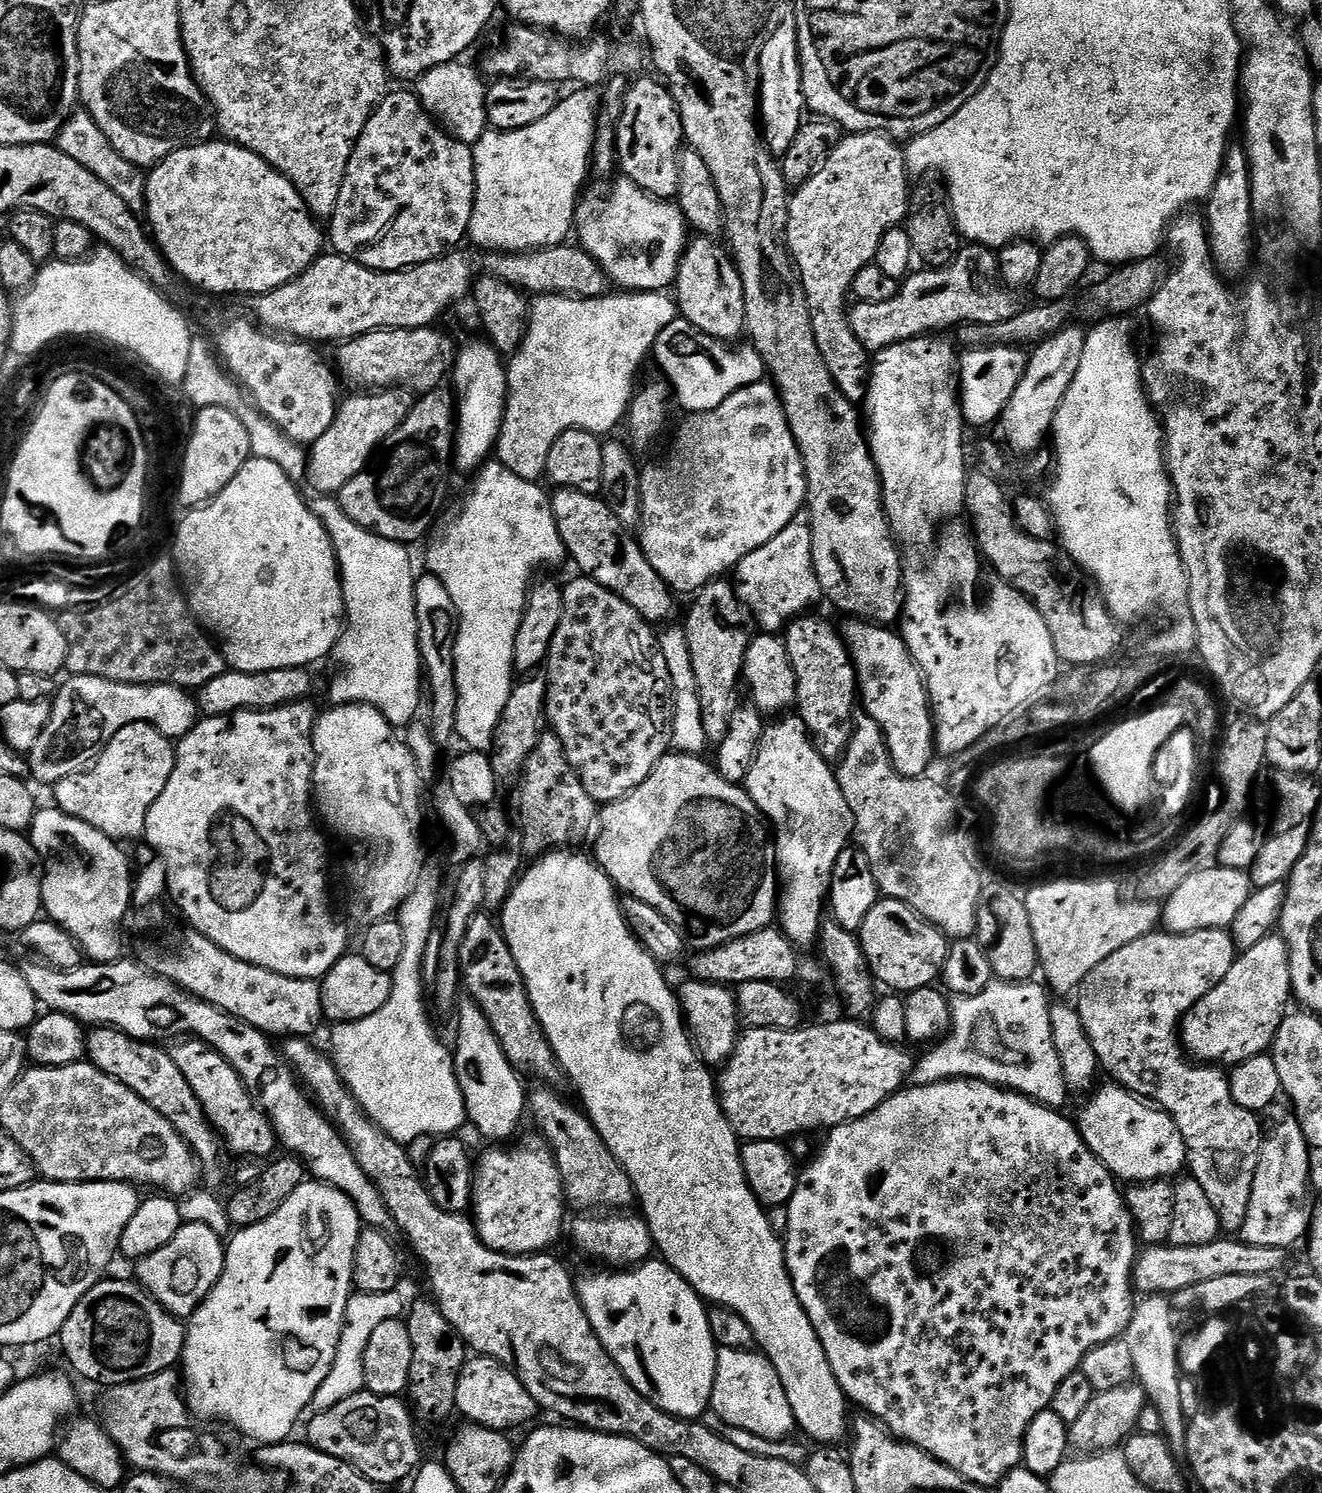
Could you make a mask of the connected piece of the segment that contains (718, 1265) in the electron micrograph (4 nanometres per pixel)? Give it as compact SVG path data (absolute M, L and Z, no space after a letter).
M553 850L541 855L537 864L530 863L523 869L522 875L513 883L509 893L504 898L504 907L499 909L498 923L503 931L506 942L514 954L514 962L518 962L518 970L524 979L528 997L532 1003L534 1014L554 1050L556 1060L560 1064L560 1071L570 1083L576 1087L580 1095L579 1103L588 1121L596 1127L602 1142L610 1146L610 1154L624 1167L624 1172L630 1178L635 1199L638 1201L639 1211L650 1226L652 1243L655 1251L662 1257L664 1263L669 1264L676 1273L685 1280L696 1292L700 1299L712 1306L729 1308L738 1314L750 1326L754 1334L759 1351L767 1356L774 1370L778 1370L778 1378L782 1378L782 1390L786 1390L786 1399L790 1401L790 1410L794 1410L797 1429L805 1432L815 1443L820 1446L836 1446L839 1440L849 1435L850 1419L848 1408L850 1401L844 1395L838 1378L834 1378L834 1370L830 1370L830 1362L826 1358L826 1350L822 1350L822 1342L802 1306L798 1302L798 1294L792 1285L788 1273L788 1263L784 1257L784 1241L771 1229L768 1213L760 1199L752 1192L748 1179L744 1173L742 1159L742 1144L735 1130L730 1126L726 1114L720 1105L718 1084L714 1079L713 1069L709 1068L700 1055L696 1053L696 1046L692 1043L684 1022L684 1014L680 1011L680 1001L674 988L668 985L668 980L663 976L661 965L655 958L640 945L635 934L628 929L628 921L624 918L624 909L618 899L618 889L612 879L604 873L599 864L588 860L584 856L575 856L572 850Z

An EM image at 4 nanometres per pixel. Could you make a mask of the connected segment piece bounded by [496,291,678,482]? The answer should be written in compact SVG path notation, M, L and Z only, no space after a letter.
M629 292L616 294L620 296L612 296L613 294L605 294L595 296L589 300L581 300L574 296L545 296L537 295L531 301L528 310L528 333L519 351L512 357L507 365L508 369L508 394L510 401L507 404L507 410L504 412L503 428L500 431L497 440L496 456L499 463L504 464L511 473L517 474L526 481L541 481L546 474L546 462L549 460L550 449L554 446L554 442L558 440L566 432L572 428L586 430L599 436L611 435L611 432L620 422L627 417L632 398L638 391L638 383L636 384L636 375L640 372L640 367L644 364L644 359L653 355L656 347L656 339L658 334L662 334L662 330L666 330L666 326L670 326L678 319L678 309L676 301L671 295L664 292Z

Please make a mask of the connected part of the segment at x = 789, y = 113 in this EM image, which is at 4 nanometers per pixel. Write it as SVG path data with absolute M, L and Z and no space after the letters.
M785 18L770 34L766 46L760 51L760 62L758 65L758 124L762 129L762 140L767 151L773 157L783 157L786 150L790 150L790 142L794 142L794 134L798 134L800 125L806 116L806 105L804 103L804 91L802 90L802 74L800 73L800 51L796 45L796 21Z

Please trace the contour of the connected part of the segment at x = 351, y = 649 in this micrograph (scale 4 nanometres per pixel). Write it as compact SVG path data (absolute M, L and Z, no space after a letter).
M316 494L308 500L308 508L322 522L336 551L340 583L344 586L346 623L338 645L340 673L332 684L333 705L369 704L393 726L407 726L417 719L422 696L422 665L418 650L418 618L414 610L414 590L417 577L412 576L409 549L403 544L382 538L371 530L358 526L340 508L339 499L332 494Z

